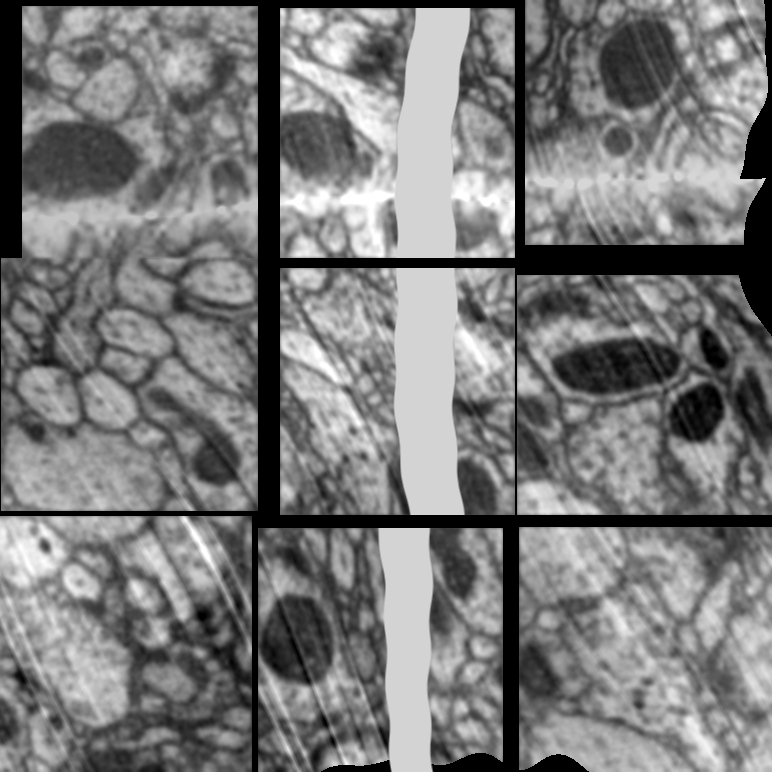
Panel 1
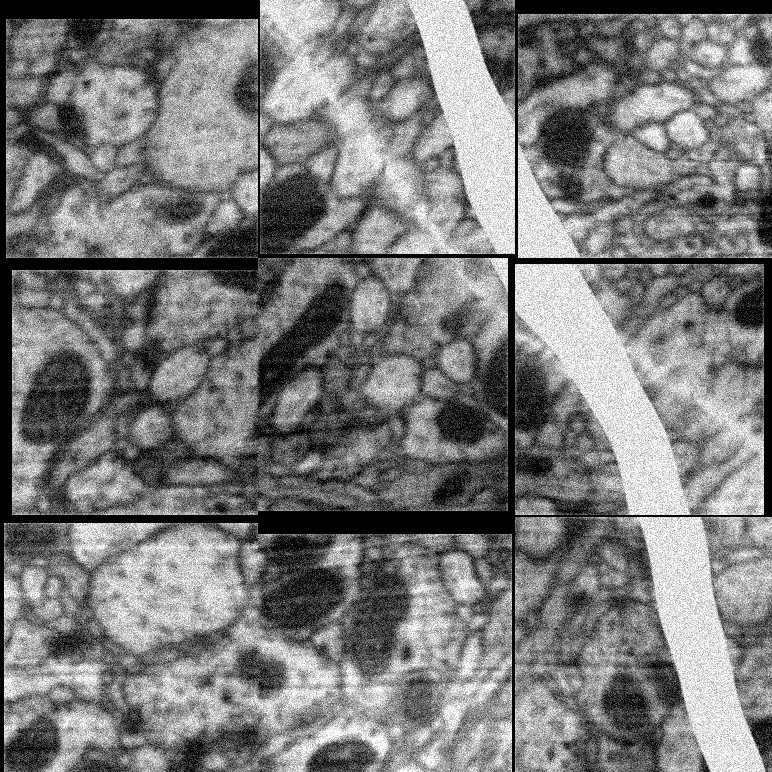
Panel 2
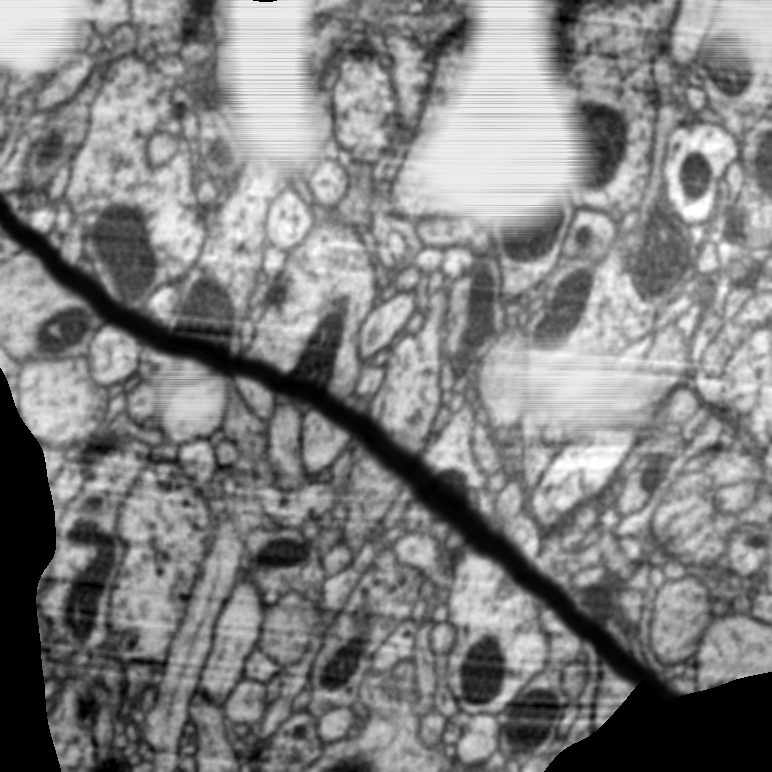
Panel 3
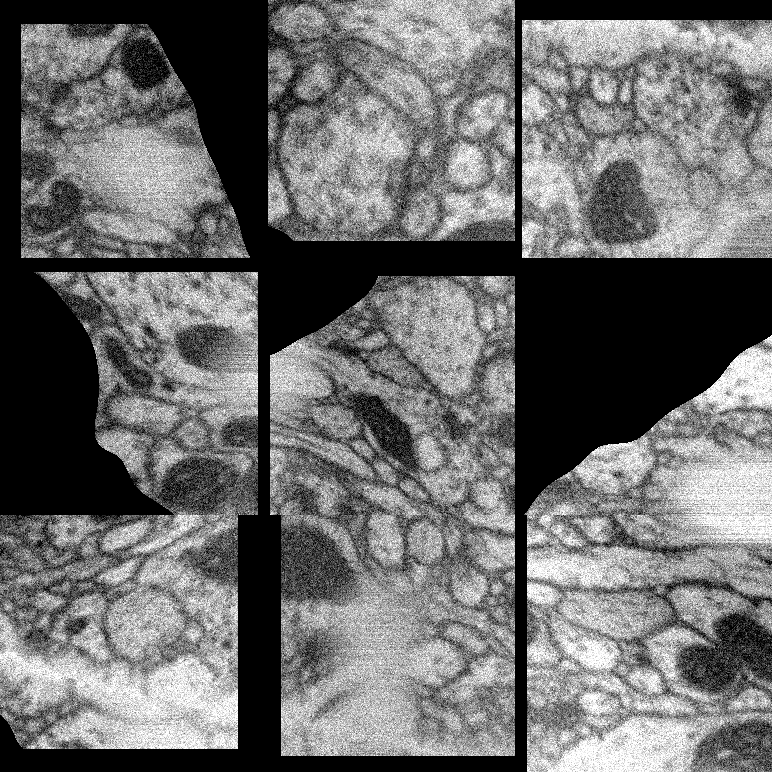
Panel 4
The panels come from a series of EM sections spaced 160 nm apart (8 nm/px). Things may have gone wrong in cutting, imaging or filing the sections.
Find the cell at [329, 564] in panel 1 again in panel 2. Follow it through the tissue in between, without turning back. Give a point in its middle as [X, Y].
[148, 426]

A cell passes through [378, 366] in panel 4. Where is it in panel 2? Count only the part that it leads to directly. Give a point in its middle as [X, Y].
[744, 594]

